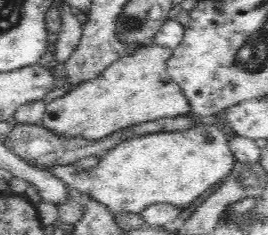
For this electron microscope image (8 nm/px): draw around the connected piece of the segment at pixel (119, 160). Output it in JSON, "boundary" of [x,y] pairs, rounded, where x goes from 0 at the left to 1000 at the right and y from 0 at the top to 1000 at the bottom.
{"boundary":[[[724,528],[694,557],[612,562],[552,570],[500,596],[459,600],[425,638],[410,638],[366,706],[321,732],[287,723],[276,702],[168,706],[97,685],[116,715],[157,723],[190,749],[220,757],[243,787],[280,791],[321,834],[358,834],[388,868],[422,889],[425,911],[448,902],[515,902],[582,860],[646,868],[668,885],[701,881],[716,860],[739,864],[757,830],[806,783],[825,779],[869,723],[884,677],[858,634],[847,553],[832,553],[799,528]]]}

